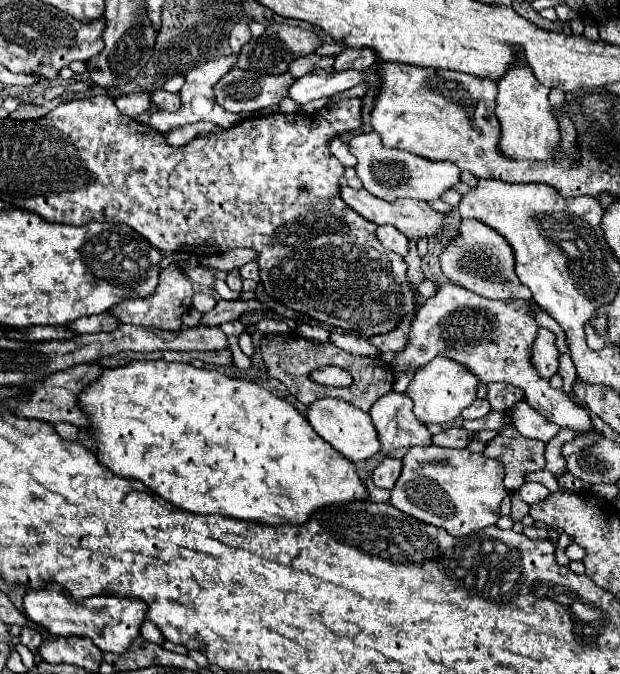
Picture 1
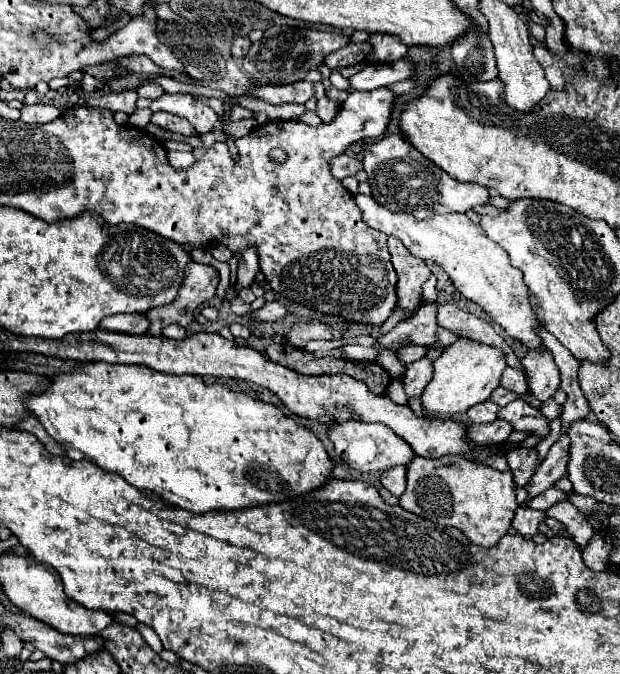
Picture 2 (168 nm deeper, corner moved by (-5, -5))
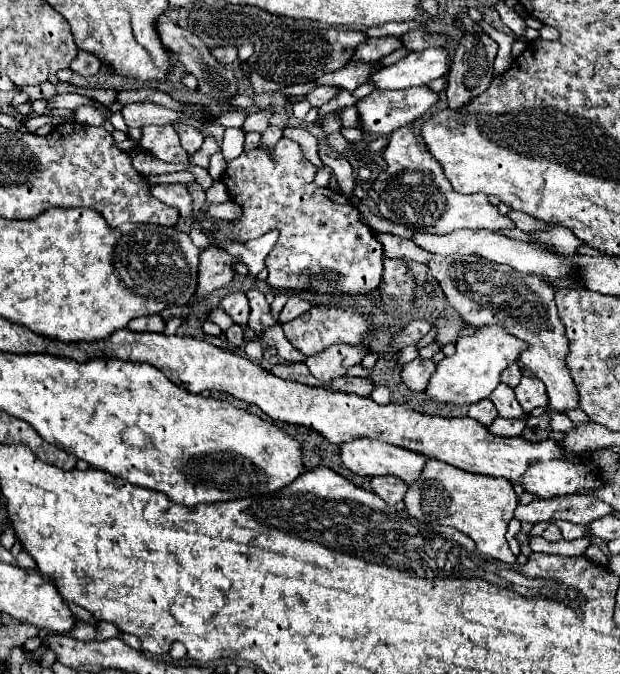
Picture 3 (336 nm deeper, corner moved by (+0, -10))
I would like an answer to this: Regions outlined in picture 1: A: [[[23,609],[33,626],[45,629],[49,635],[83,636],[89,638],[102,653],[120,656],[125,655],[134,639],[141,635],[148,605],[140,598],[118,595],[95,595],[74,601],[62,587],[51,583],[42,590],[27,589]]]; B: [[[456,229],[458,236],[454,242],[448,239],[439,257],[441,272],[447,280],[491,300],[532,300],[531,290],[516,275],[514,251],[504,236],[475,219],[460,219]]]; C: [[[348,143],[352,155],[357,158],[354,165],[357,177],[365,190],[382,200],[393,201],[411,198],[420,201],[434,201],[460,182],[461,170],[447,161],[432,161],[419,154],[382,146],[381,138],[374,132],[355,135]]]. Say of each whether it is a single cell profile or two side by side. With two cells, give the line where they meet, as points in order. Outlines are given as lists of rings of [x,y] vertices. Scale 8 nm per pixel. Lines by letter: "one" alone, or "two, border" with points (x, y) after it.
A: one
B: one
C: one

